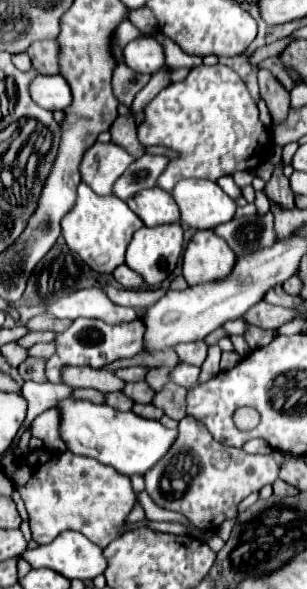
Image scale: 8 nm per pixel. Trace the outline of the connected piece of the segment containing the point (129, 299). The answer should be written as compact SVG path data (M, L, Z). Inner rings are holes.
M104 286L102 290L118 306L130 306L134 310L148 308L166 294L166 290L124 290L124 288L114 288L114 286Z

